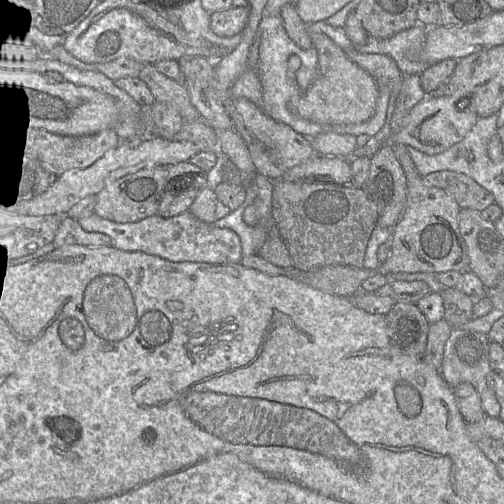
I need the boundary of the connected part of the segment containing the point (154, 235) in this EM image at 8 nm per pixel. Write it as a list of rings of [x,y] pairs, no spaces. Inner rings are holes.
[[[189,210],[169,218],[154,214],[140,221],[128,223],[113,222],[92,213],[78,219],[77,222],[88,232],[100,232],[109,236],[110,245],[119,250],[140,251],[172,262],[234,264],[240,263],[242,258],[240,239],[234,231],[203,222]]]

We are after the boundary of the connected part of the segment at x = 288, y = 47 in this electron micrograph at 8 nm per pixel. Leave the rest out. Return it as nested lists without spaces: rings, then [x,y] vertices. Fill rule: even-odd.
[[[264,15],[259,25],[260,51],[257,64],[257,73],[260,77],[263,92],[261,109],[270,118],[282,122],[291,127],[295,132],[308,138],[314,138],[322,133],[335,132],[339,134],[350,134],[355,137],[366,134],[369,137],[377,134],[386,123],[386,113],[389,104],[390,91],[385,86],[378,86],[374,114],[366,121],[353,124],[320,124],[296,115],[296,107],[302,94],[308,89],[317,76],[318,54],[315,47],[302,49],[298,47],[287,35],[283,26],[281,16]],[[291,55],[300,58],[301,65],[296,72],[288,69],[288,60]]]

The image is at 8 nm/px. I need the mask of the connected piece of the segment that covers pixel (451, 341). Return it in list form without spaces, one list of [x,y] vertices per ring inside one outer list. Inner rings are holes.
[[[454,327],[444,347],[441,367],[441,376],[446,383],[454,388],[460,383],[470,383],[478,393],[485,415],[498,417],[500,405],[496,398],[495,388],[489,365],[489,338],[487,335]]]

